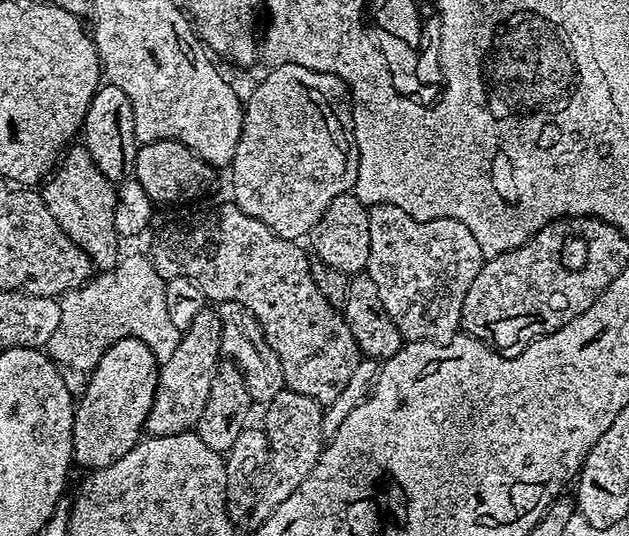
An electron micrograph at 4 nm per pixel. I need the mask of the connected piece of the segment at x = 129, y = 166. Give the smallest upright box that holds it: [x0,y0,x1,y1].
[82,82,138,185]

